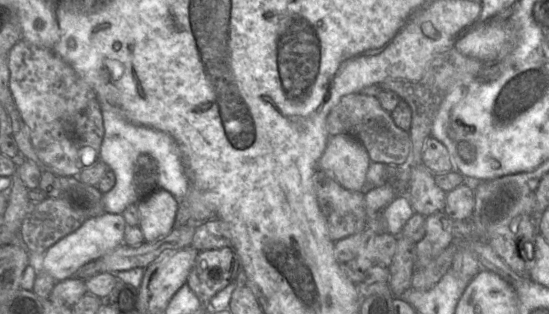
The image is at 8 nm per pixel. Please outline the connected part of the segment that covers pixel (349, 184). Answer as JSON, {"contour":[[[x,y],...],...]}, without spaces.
{"contour":[[[338,134],[329,136],[325,150],[318,161],[318,170],[326,172],[349,191],[363,191],[370,162],[367,150],[357,139],[348,134]]]}

